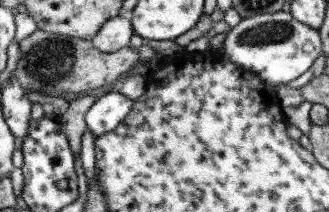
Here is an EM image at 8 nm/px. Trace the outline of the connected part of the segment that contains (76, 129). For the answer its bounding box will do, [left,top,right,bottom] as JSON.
[60,97,97,156]

